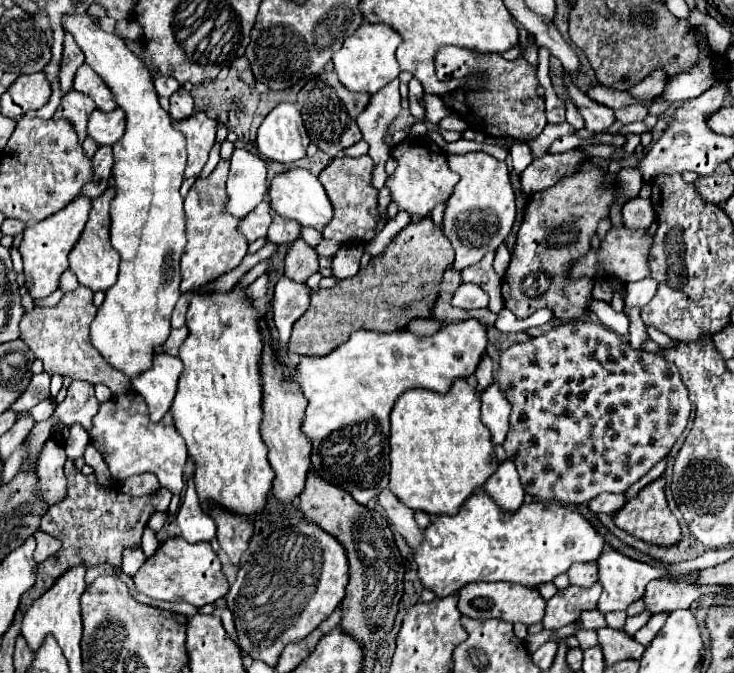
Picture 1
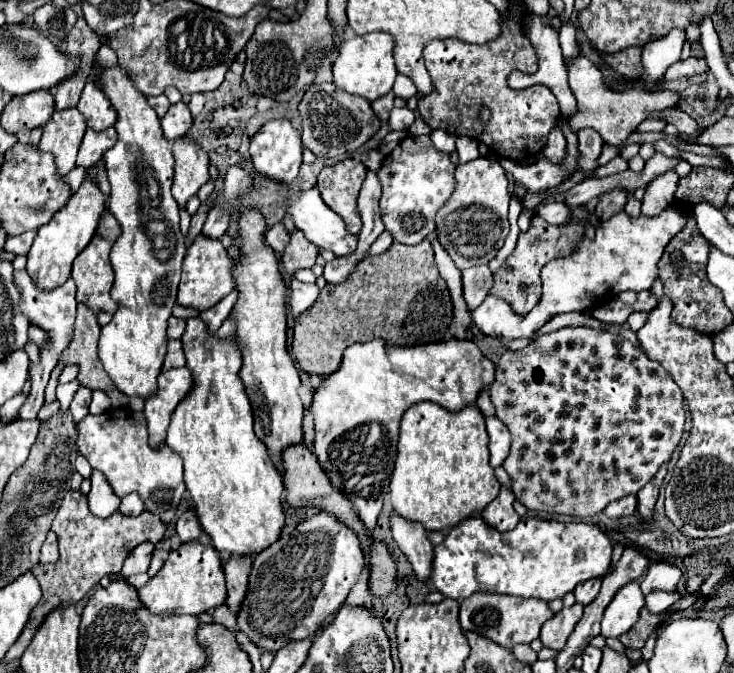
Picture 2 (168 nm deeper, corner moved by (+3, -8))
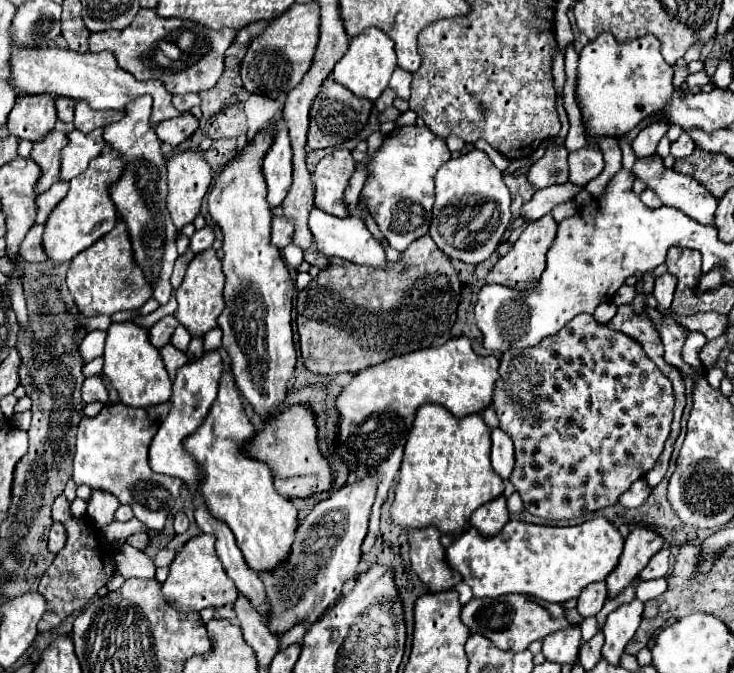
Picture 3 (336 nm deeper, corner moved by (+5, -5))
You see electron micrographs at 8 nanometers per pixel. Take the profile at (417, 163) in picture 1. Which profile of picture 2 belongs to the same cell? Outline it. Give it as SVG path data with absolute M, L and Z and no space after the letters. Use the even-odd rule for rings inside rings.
M405 136L397 148L385 156L377 176L383 186L379 200L381 218L395 242L415 246L435 230L435 214L453 192L453 162L449 154L437 150L429 136Z

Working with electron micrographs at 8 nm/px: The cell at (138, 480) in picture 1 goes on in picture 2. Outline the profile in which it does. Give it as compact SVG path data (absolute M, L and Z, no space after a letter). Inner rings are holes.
M129 494L125 498L121 498L121 508L119 508L121 514L125 516L139 516L143 512L143 502L141 498L137 498L137 494Z

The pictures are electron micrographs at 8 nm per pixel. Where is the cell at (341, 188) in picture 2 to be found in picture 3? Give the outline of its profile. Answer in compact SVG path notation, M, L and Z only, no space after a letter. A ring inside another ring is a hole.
M339 149L323 157L317 163L315 173L311 175L315 185L315 205L331 215L347 217L349 207L343 201L353 171L355 171L355 161L347 149Z

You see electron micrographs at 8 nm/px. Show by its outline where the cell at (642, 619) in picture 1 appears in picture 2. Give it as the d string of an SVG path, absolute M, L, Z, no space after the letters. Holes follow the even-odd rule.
M677 588L677 592L649 592L647 596L645 596L645 606L647 606L647 610L649 612L653 612L653 614L659 614L659 612L663 612L663 610L667 610L669 606L673 606L675 602L679 602L683 598L683 590L679 590Z

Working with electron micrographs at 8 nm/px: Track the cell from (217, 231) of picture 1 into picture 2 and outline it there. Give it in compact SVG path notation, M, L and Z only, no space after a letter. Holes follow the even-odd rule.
M197 236L183 260L183 274L181 274L179 292L177 292L177 304L185 308L195 308L199 312L213 308L221 298L225 298L229 292L235 290L231 266L233 266L233 260L227 256L227 250L221 246L219 240L213 242L211 238Z

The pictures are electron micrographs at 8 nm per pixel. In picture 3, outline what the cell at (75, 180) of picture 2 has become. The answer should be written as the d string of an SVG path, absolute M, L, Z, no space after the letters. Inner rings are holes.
M57 181L47 193L41 193L37 197L37 219L35 219L35 223L43 225L47 221L53 207L67 195L67 189L69 189L69 181Z

